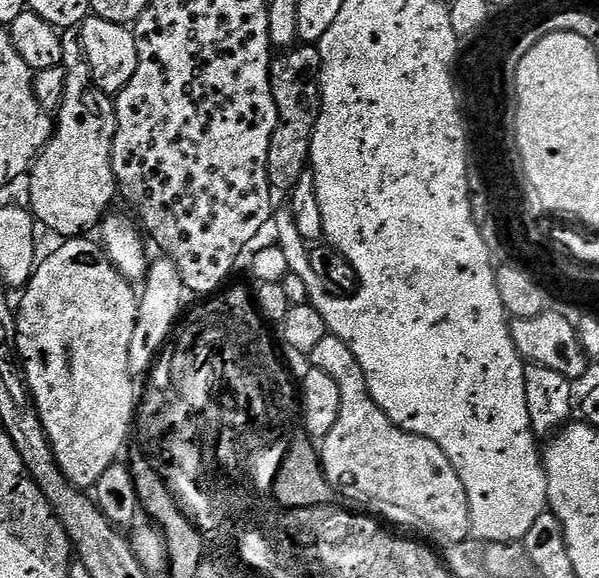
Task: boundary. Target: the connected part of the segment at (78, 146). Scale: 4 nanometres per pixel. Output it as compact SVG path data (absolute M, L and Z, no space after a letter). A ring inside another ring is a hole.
M73 28L66 29L61 43L67 92L63 96L63 108L55 115L53 135L27 175L27 206L42 227L45 225L51 233L58 234L58 239L68 240L82 237L93 225L94 229L110 213L113 197L118 197L117 177L113 171L117 107L114 99L93 83L80 33Z

